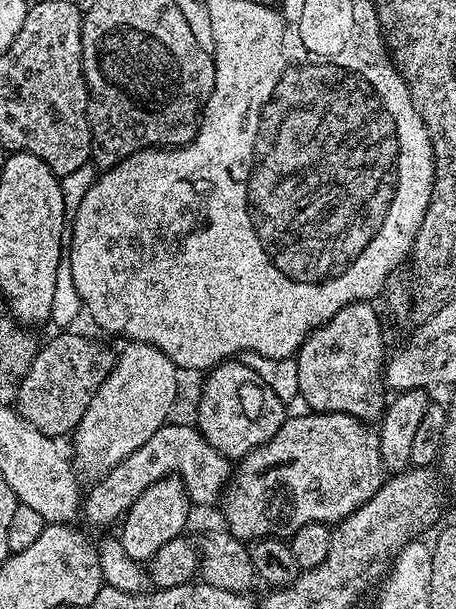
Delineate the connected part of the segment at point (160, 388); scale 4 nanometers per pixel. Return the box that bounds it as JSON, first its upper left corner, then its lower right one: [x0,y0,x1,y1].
[77,347,179,449]

